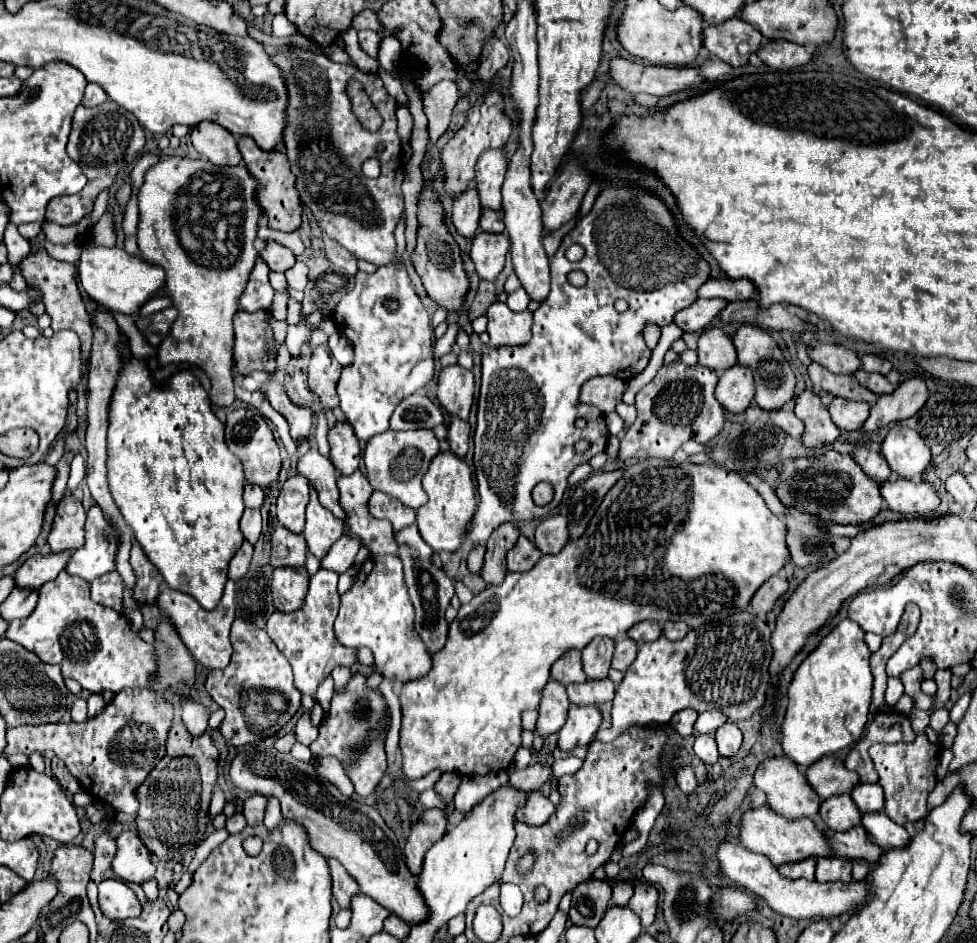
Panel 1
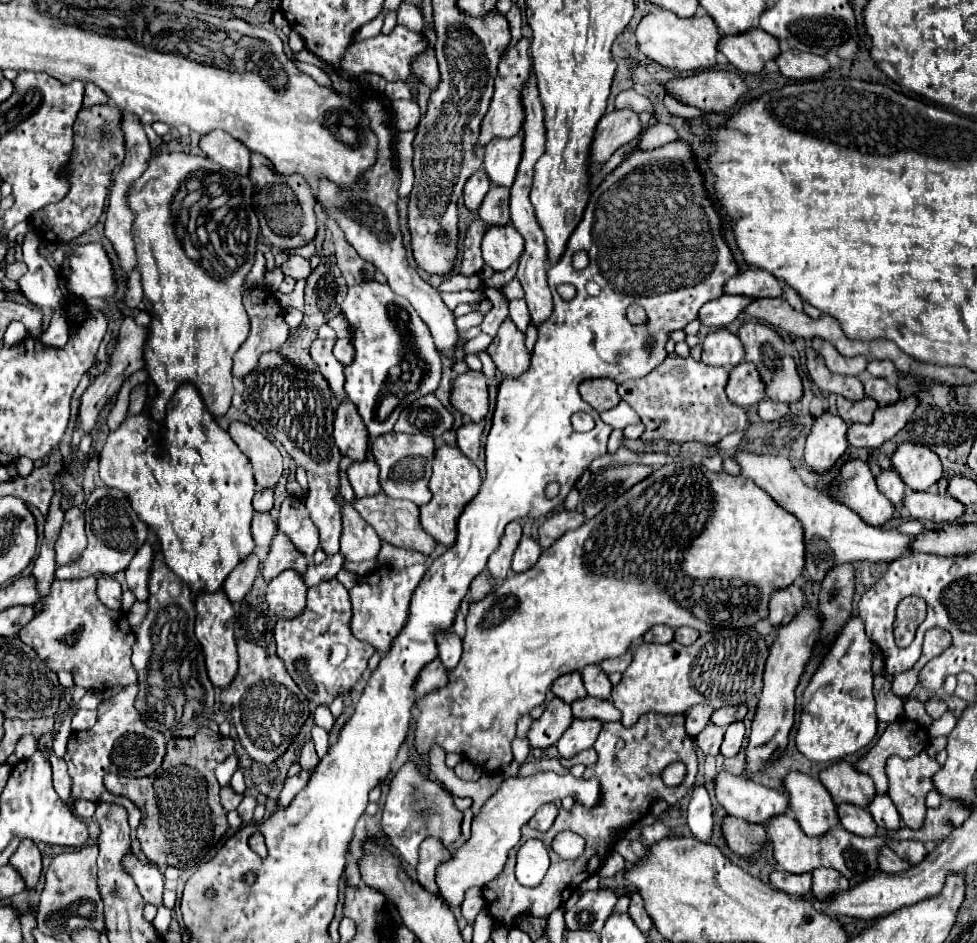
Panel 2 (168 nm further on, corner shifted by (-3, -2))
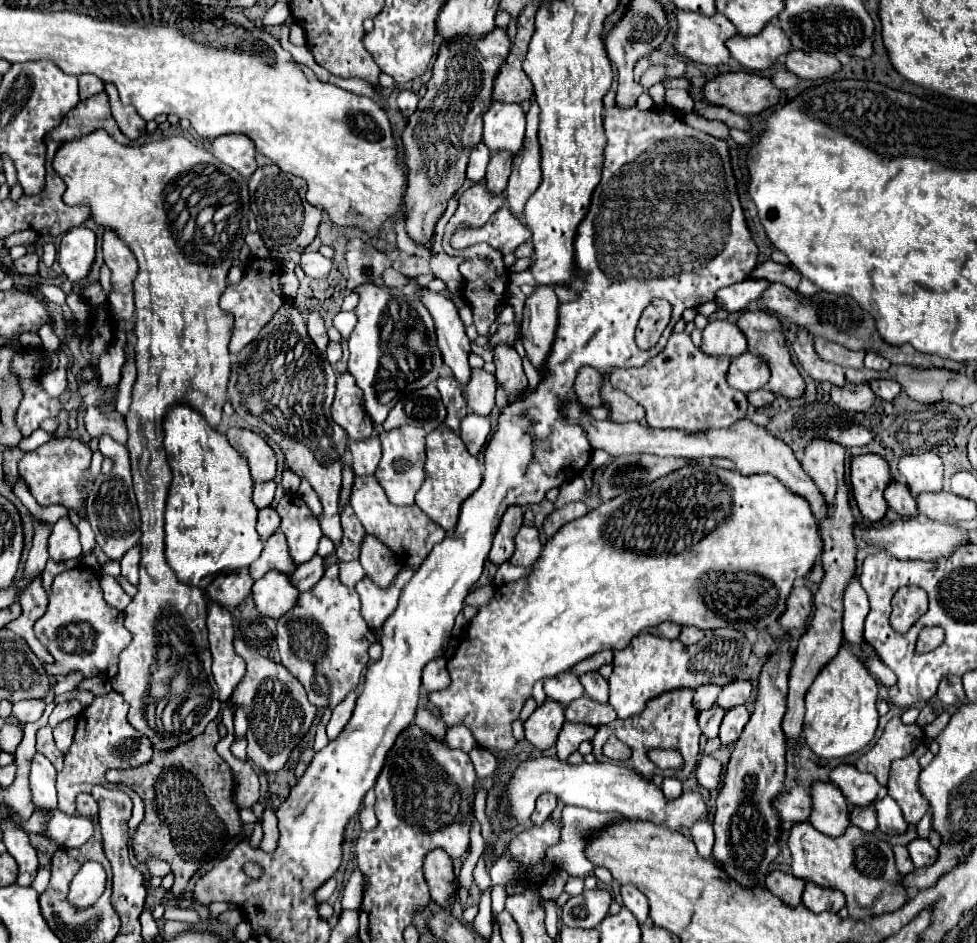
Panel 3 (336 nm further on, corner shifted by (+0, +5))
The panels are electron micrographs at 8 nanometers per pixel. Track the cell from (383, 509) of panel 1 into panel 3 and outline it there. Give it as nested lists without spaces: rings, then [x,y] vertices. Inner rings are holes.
[[[374,475],[356,477],[352,497],[350,497],[350,505],[352,505],[354,513],[356,513],[356,517],[360,519],[360,523],[364,525],[366,533],[374,535],[386,547],[390,547],[392,553],[402,557],[400,561],[406,567],[418,569],[420,563],[430,555],[432,547],[446,537],[446,531],[438,523],[428,519],[428,515],[422,513],[416,505],[412,505],[412,507],[396,507],[396,505],[392,505]]]

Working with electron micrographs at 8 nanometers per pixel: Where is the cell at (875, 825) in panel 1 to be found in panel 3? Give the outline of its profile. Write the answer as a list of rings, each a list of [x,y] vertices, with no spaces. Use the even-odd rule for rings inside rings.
[[[914,839],[908,845],[908,851],[910,851],[910,857],[918,869],[928,867],[938,859],[938,849],[932,847],[928,839]]]

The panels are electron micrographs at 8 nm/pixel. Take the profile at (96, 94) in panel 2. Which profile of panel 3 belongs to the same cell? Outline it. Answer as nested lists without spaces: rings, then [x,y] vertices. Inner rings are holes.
[[[78,75],[80,99],[88,99],[100,91],[104,91],[104,83],[96,75]]]

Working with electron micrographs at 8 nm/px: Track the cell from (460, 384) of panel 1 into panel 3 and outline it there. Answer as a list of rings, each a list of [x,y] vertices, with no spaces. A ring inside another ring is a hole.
[[[472,369],[472,379],[464,387],[468,407],[478,415],[490,415],[496,401],[496,377],[484,369]]]

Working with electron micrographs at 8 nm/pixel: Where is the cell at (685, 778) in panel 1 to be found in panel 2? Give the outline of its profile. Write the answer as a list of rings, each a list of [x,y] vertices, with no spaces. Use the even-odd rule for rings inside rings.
[[[695,786],[691,792],[689,800],[689,810],[687,810],[687,826],[693,832],[697,840],[709,840],[711,838],[711,828],[713,828],[713,810],[711,810],[711,800],[705,790],[705,786]]]

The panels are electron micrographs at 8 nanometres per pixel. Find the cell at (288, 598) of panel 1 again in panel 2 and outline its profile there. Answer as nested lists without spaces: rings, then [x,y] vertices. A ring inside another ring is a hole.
[[[285,570],[267,586],[267,604],[277,618],[295,618],[307,602],[307,584],[295,570]]]

